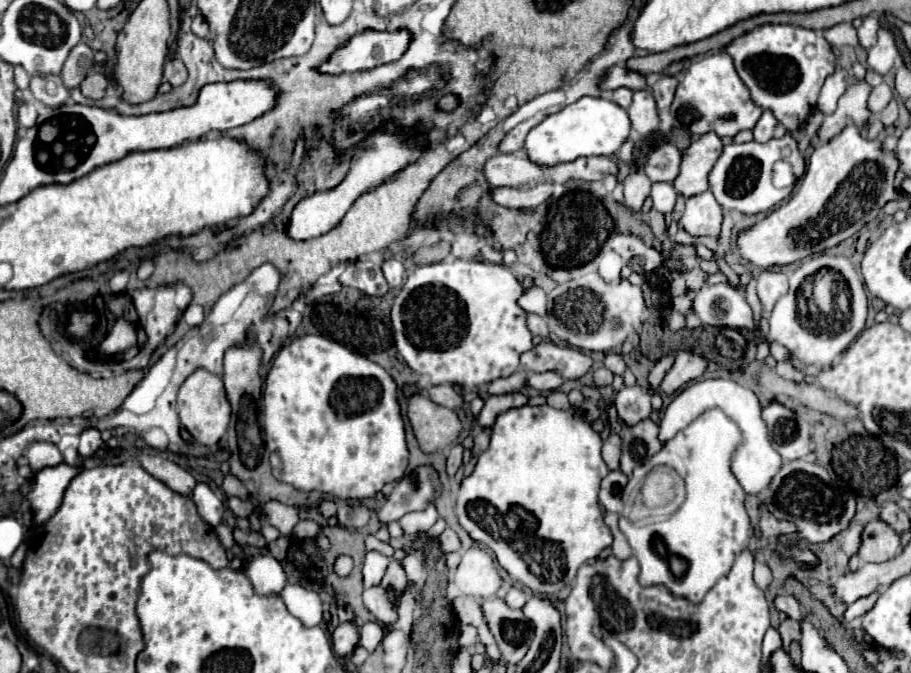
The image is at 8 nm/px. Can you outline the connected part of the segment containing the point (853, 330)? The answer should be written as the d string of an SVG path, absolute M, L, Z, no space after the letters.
M823 256L821 258L815 258L815 260L809 260L809 262L803 262L789 278L789 292L777 300L771 316L769 316L769 334L767 338L773 340L773 342L779 342L781 346L785 346L789 350L789 354L793 358L797 358L801 364L817 364L821 368L827 368L833 364L833 360L859 336L859 332L865 328L865 320L867 320L867 312L869 312L869 300L867 300L867 290L865 290L865 284L861 282L859 274L857 274L857 284L855 286L849 286L851 288L851 320L849 320L849 326L845 328L845 332L839 332L839 334L833 334L833 336L827 336L827 334L813 334L809 332L807 328L803 328L797 320L797 314L795 314L795 292L799 288L799 284L811 276L813 272L817 272L819 268L823 268Z

